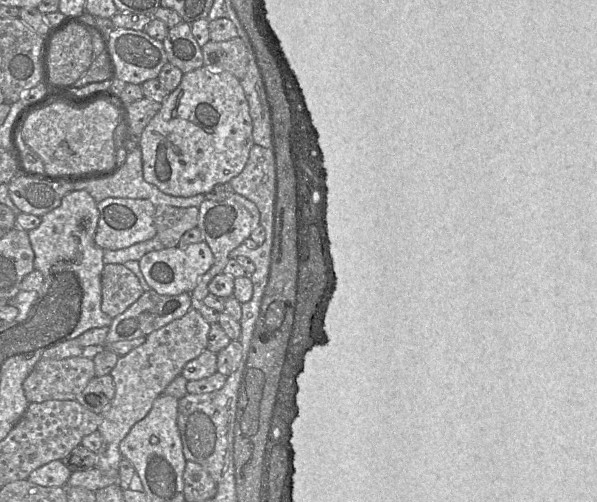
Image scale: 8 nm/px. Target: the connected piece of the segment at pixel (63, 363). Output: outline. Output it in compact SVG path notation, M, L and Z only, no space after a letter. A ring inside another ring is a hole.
M90 356L59 360L42 357L23 382L23 390L29 403L77 400L95 376L94 362Z

